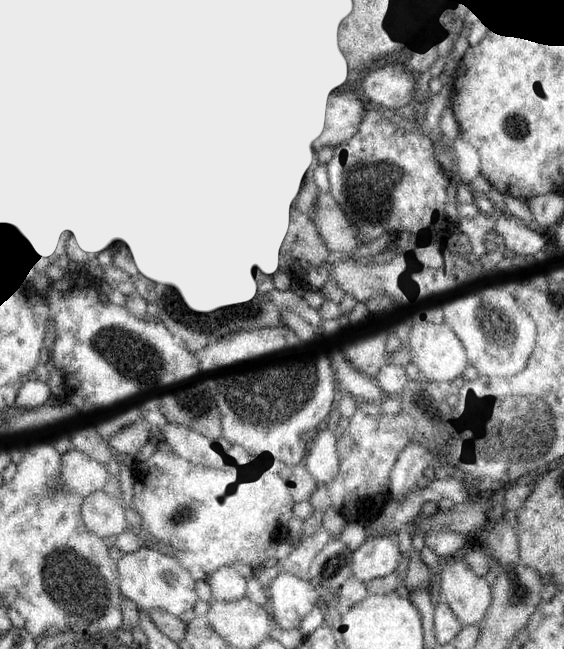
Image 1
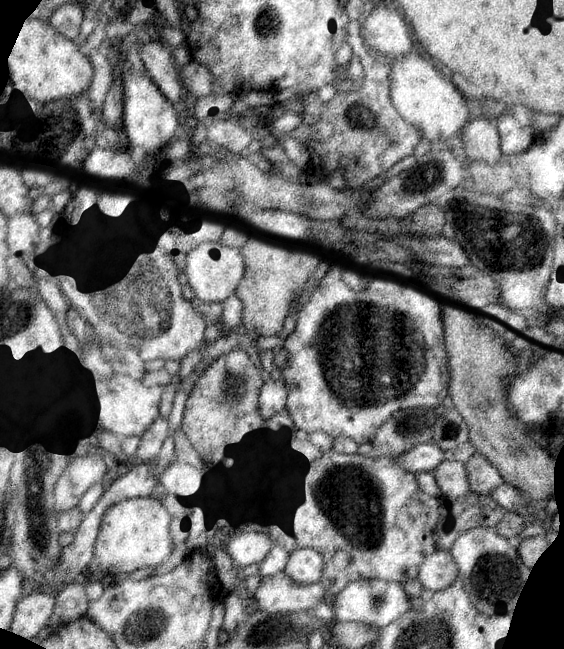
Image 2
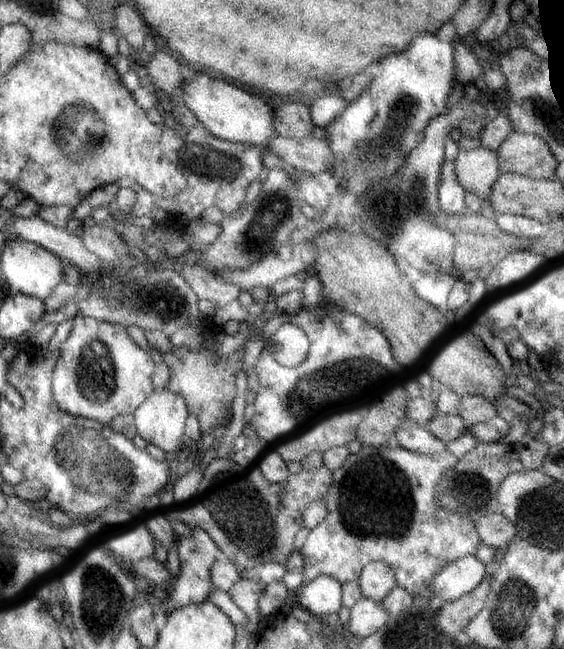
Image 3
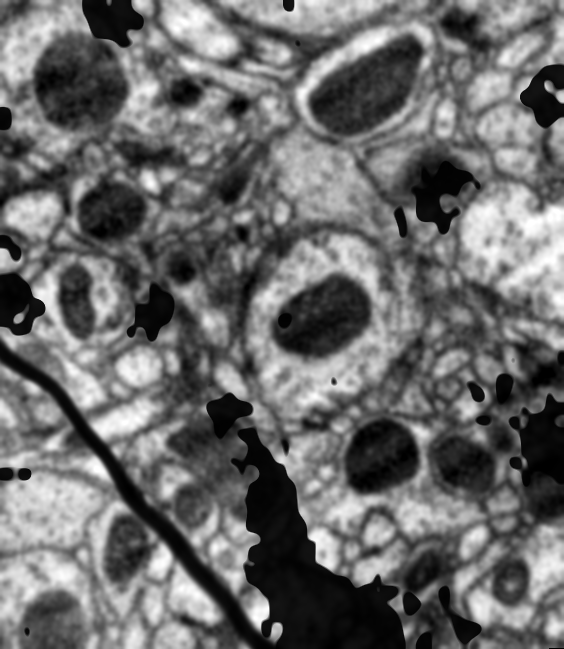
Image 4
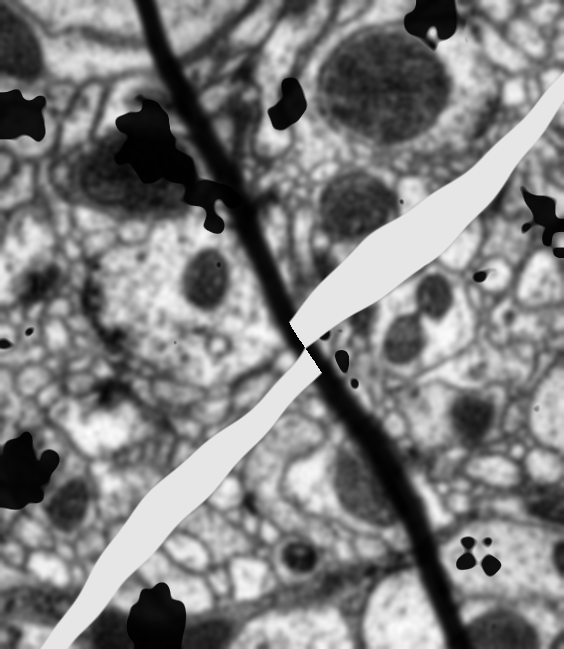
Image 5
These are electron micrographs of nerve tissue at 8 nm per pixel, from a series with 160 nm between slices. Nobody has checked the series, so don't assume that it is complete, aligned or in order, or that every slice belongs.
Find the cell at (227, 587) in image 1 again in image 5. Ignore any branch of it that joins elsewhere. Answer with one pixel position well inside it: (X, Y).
(184, 550)

